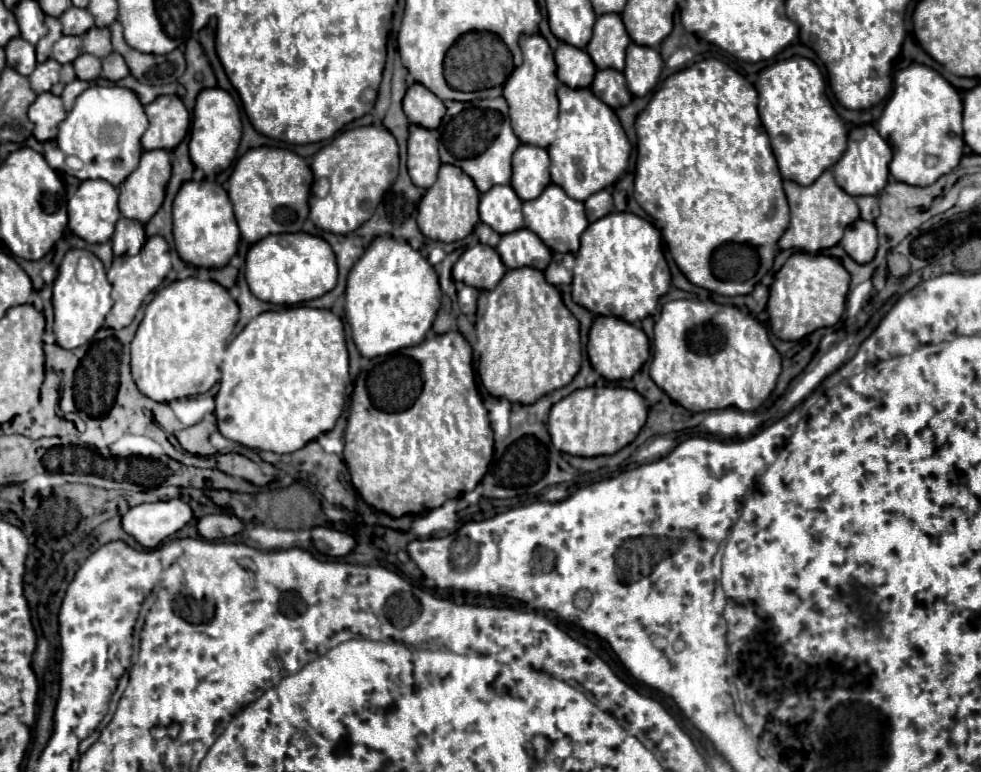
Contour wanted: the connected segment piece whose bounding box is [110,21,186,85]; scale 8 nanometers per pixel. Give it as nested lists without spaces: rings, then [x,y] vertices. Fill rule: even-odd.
[[[116,21],[110,25],[112,31],[112,47],[116,53],[120,53],[128,67],[130,73],[144,85],[164,85],[164,83],[172,83],[176,81],[184,69],[186,69],[186,61],[184,61],[184,53],[180,49],[174,49],[168,55],[148,55],[148,53],[140,53],[136,49],[132,49],[124,35],[122,35],[122,25]]]

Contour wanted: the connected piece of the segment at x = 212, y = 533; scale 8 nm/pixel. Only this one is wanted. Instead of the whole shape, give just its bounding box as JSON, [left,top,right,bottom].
[198,513,244,539]

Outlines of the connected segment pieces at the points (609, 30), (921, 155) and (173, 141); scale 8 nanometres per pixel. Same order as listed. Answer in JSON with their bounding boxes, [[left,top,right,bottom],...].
[[586,13,630,69],[878,63,964,187],[142,95,190,151]]

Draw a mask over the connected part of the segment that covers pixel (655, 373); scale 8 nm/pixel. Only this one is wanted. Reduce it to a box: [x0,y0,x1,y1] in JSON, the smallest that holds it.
[650,299,782,411]

